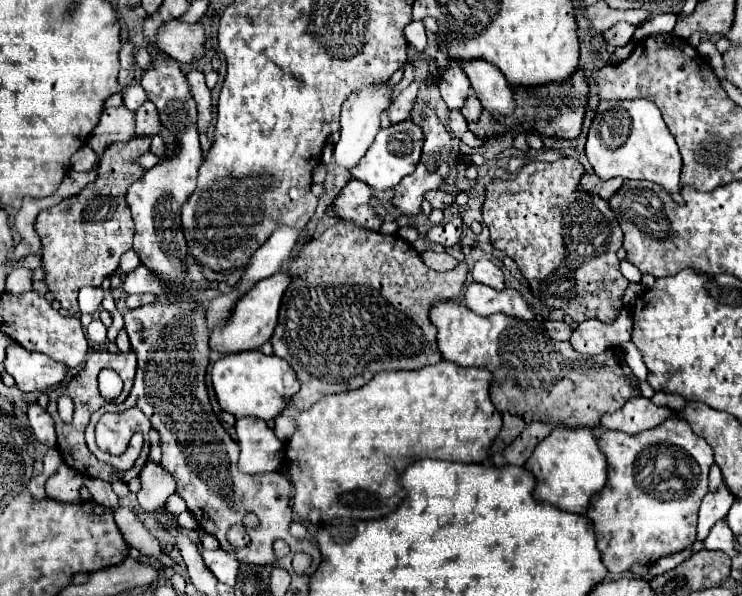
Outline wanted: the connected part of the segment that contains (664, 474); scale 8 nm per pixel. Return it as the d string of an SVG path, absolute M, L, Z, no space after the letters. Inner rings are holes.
M678 415L636 435L602 431L598 445L608 461L608 483L592 497L588 519L596 527L606 569L624 573L634 563L652 565L660 557L692 545L696 541L698 507L708 493L708 469L714 463L710 445L694 435ZM674 473L676 485L666 485Z

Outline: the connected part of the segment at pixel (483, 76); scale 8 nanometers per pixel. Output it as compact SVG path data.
M470 61L460 63L464 73L468 75L476 97L480 99L484 111L498 115L512 115L516 109L512 87L508 85L502 71L486 61Z

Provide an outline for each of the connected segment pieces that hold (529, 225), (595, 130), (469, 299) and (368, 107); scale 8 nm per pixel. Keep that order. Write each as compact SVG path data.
M572 157L554 163L528 163L516 179L494 179L488 185L482 217L490 229L492 247L504 251L518 263L534 297L540 299L542 305L562 309L574 321L596 317L602 323L612 323L622 309L622 295L628 287L628 279L620 273L620 259L616 255L622 247L622 229L608 201L578 187L582 173L584 167Z
M646 99L600 101L588 131L586 157L600 179L646 179L662 185L676 203L684 205L680 197L682 157L678 145L668 131L660 109Z
M472 283L464 295L466 307L478 315L516 315L520 319L536 319L534 307L524 299L524 295L512 287L496 291L482 283Z
M386 83L382 87L370 87L364 89L360 93L354 93L342 109L342 117L340 117L340 141L334 145L334 175L332 175L332 195L338 197L342 193L342 189L348 185L348 181L352 179L350 169L356 167L356 161L362 159L362 155L366 153L366 149L370 147L372 139L376 137L376 133L380 131L380 113L390 105L390 95L392 89L386 87Z

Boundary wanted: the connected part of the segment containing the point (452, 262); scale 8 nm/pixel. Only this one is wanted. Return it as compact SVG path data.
M426 251L422 253L422 261L434 269L434 271L448 271L448 269L454 269L456 267L456 259L450 257L448 253L432 253L432 251Z

